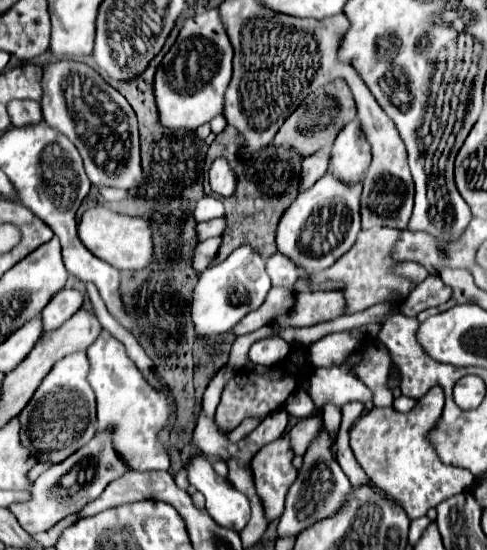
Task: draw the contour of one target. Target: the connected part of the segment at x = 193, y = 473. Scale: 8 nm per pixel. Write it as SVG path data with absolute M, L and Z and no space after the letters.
M195 457L189 465L189 483L205 495L207 513L223 527L241 531L249 517L249 499L239 493L225 477L219 477L205 457Z

